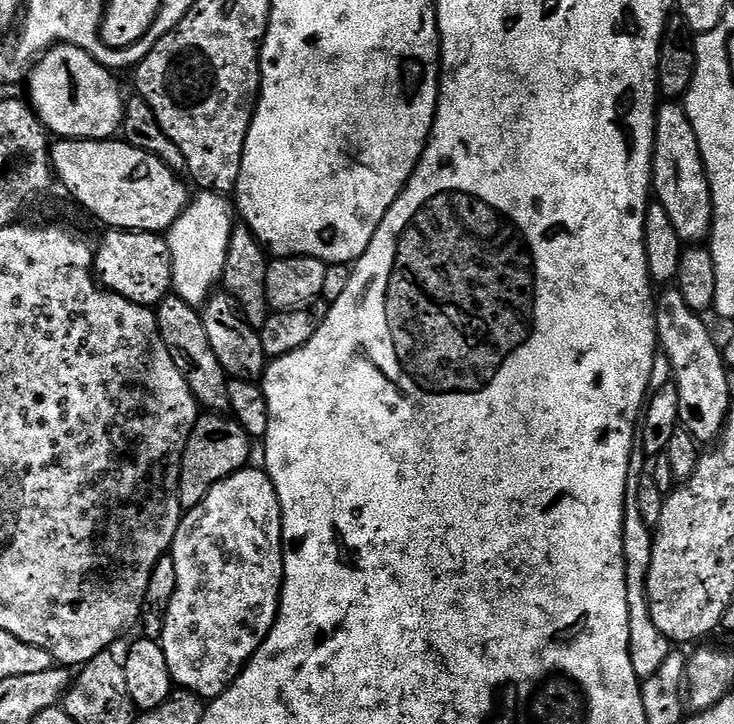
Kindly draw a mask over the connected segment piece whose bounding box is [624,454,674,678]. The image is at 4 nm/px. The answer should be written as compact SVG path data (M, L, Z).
M633 454L628 467L628 481L624 495L624 561L626 562L626 602L630 606L630 662L634 666L634 674L641 678L654 674L654 670L658 670L658 666L662 666L662 662L666 662L666 658L674 650L672 641L666 638L666 634L662 634L662 630L658 630L658 626L654 626L654 620L650 618L650 606L646 594L646 578L652 557L654 532L642 518L642 513L638 511L638 482L645 468L645 457Z

